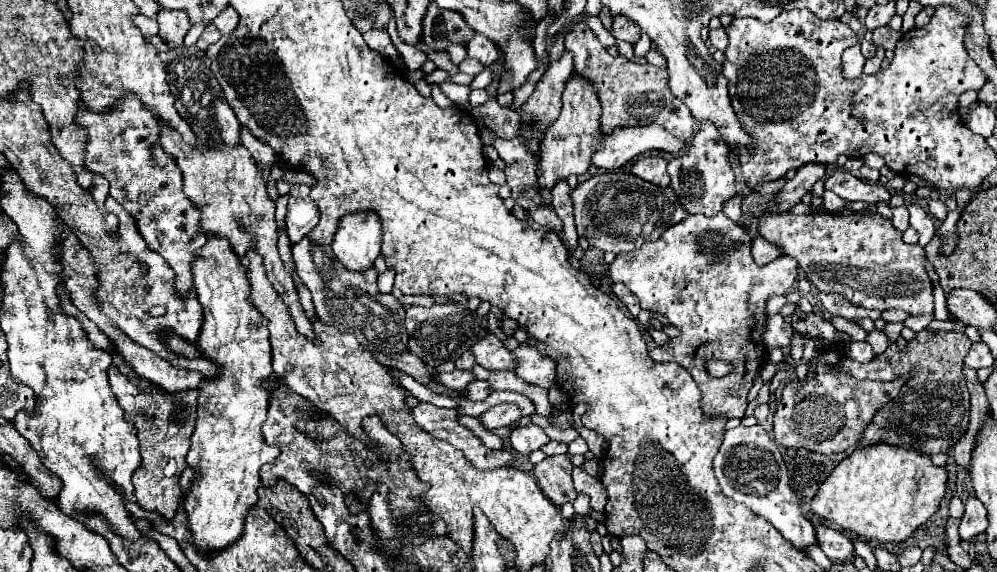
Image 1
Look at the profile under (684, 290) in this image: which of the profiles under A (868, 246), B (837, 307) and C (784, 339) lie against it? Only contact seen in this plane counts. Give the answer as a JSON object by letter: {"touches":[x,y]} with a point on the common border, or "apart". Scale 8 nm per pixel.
{"A":{"touches":[793,258]},"B":"apart","C":{"touches":[762,333]}}

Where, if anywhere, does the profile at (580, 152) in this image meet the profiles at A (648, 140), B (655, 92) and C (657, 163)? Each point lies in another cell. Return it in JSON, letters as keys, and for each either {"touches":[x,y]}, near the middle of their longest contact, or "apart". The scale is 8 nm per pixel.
{"A":{"touches":[598,150]},"B":{"touches":[596,97]},"C":"apart"}

